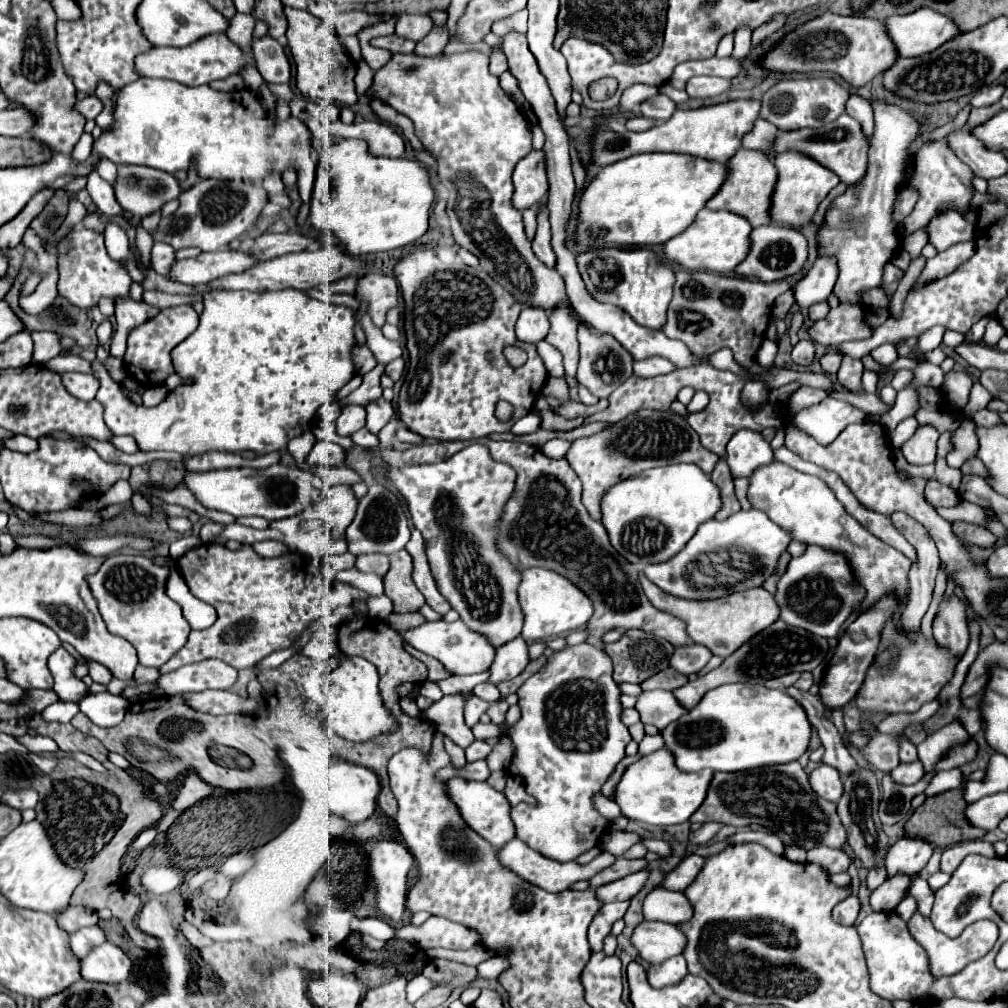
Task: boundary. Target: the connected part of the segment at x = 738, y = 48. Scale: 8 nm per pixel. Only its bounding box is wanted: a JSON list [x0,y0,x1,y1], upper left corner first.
[732,26,752,58]

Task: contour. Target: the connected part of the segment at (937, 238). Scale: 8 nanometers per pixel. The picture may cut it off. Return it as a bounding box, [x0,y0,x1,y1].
[924,210,976,252]

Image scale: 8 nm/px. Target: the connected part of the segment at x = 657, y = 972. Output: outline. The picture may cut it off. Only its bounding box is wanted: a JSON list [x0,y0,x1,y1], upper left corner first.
[646,954,688,988]

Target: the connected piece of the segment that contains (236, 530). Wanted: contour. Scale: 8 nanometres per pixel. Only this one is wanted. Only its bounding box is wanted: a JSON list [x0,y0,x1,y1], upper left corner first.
[214,486,358,558]

